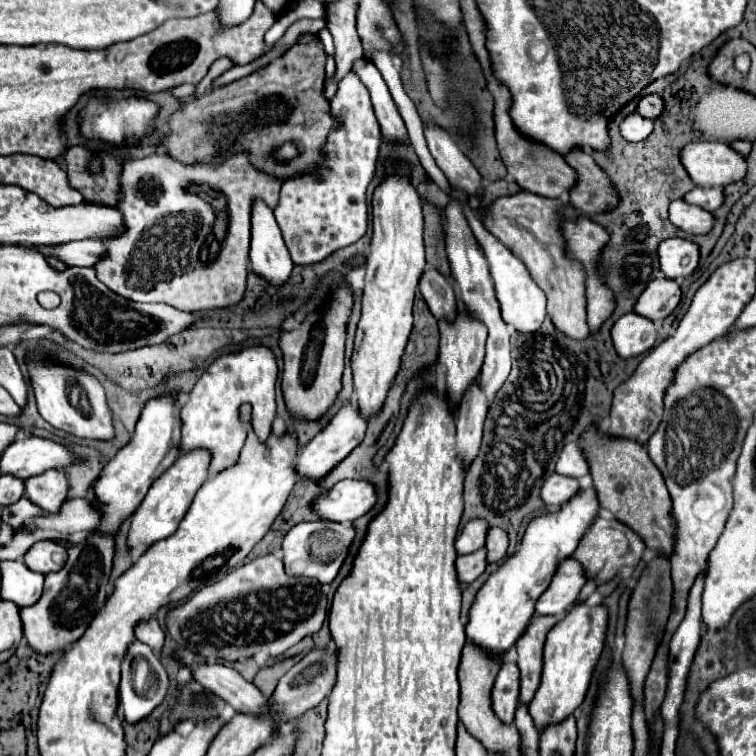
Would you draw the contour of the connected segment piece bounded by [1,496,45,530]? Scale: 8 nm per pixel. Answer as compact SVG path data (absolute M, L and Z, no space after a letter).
M23 496L21 500L17 500L11 506L1 508L1 512L3 512L3 522L9 524L13 530L21 530L29 520L33 520L37 516L45 516L45 512L41 508L37 508L37 504L27 500L27 496Z

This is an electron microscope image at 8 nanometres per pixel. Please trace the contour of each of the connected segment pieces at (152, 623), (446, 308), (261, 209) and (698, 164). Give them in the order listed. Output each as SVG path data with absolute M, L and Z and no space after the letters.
M149 618L149 620L141 622L141 624L137 624L137 628L135 628L135 638L141 640L141 642L145 642L145 644L151 646L151 648L161 650L163 640L165 640L165 634L163 634L163 630L159 628L157 620L155 620L155 618Z
M427 268L421 274L419 280L419 290L429 306L429 310L433 312L433 316L439 318L453 318L457 312L457 296L451 290L451 286L447 284L447 280L441 276L439 270L435 268Z
M253 200L251 208L251 270L281 286L293 268L283 234L275 222L273 210L263 200Z
M693 142L681 150L681 164L695 186L723 188L739 182L747 164L741 154L723 142Z

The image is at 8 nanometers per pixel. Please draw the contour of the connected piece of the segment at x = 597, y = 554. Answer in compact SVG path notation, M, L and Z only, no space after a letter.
M599 516L595 520L595 524L589 528L589 532L585 534L585 538L581 540L573 558L577 558L583 564L587 578L597 578L599 582L607 582L619 572L619 568L623 568L623 566L635 568L641 562L641 556L645 550L647 548L645 548L645 542L641 540L641 536L637 536L627 524L621 524L615 518Z

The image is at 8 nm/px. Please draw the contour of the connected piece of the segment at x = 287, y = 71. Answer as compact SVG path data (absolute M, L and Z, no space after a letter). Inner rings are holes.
M319 40L311 44L295 44L289 48L283 56L275 58L271 64L263 66L261 70L235 80L223 88L211 90L209 94L203 94L201 98L195 98L193 102L185 104L171 116L171 134L163 140L163 146L167 148L167 154L183 164L209 164L215 162L217 156L227 156L237 150L247 150L251 156L251 162L261 172L267 172L277 178L291 178L293 174L309 172L317 166L321 160L321 146L327 140L327 132L333 128L333 118L329 116L329 102L323 98L323 80L325 80L325 50ZM285 142L295 142L301 146L299 156L295 156L291 162L281 162L275 158L275 152Z

